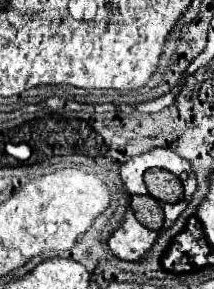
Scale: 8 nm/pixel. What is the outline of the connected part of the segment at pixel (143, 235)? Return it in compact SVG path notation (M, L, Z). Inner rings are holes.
M127 212L123 226L109 238L109 248L121 260L139 262L147 258L155 240L157 232L147 230L143 224L139 224L139 220L131 212Z

